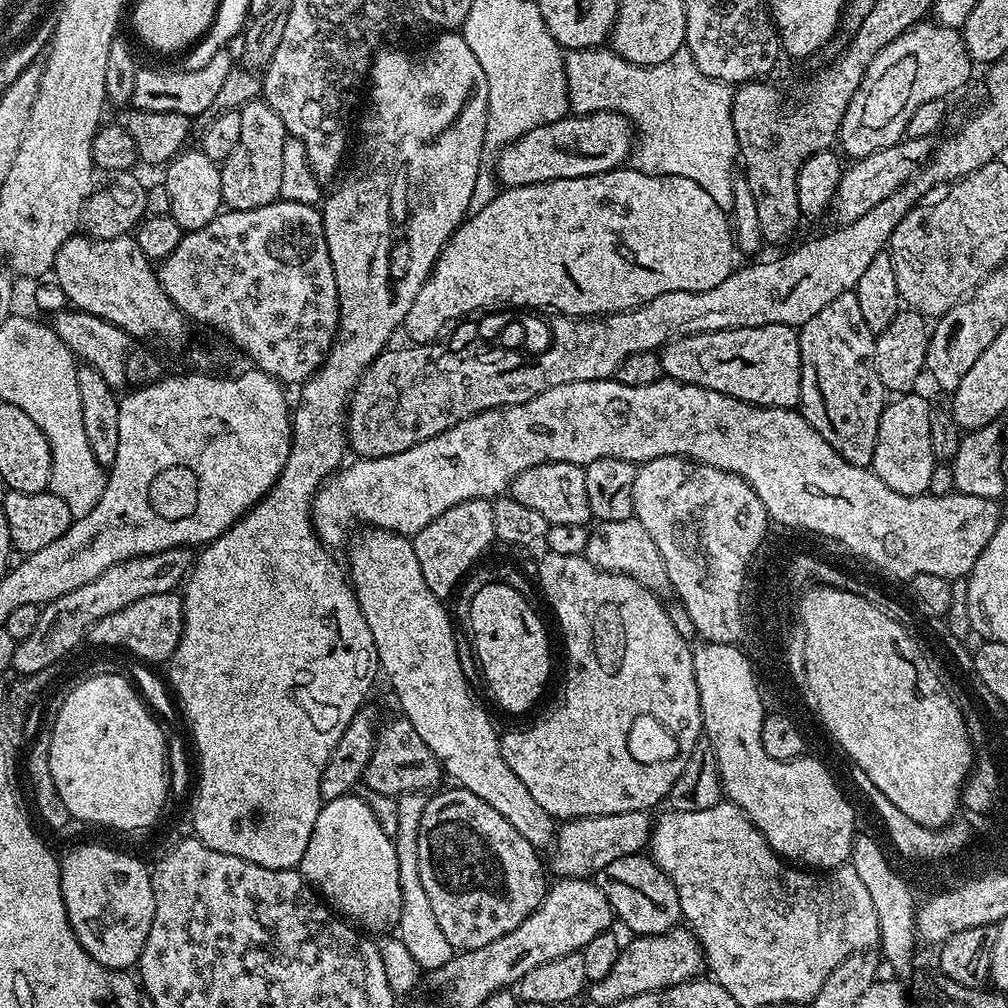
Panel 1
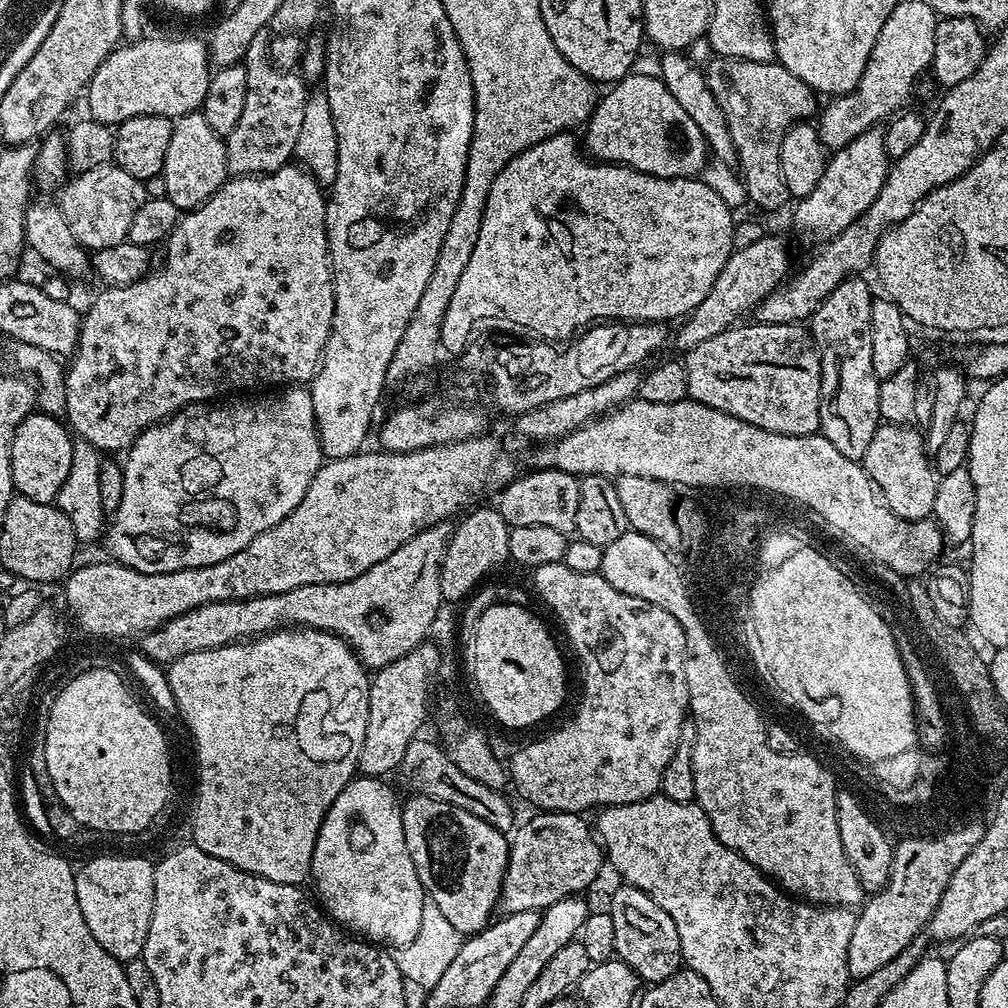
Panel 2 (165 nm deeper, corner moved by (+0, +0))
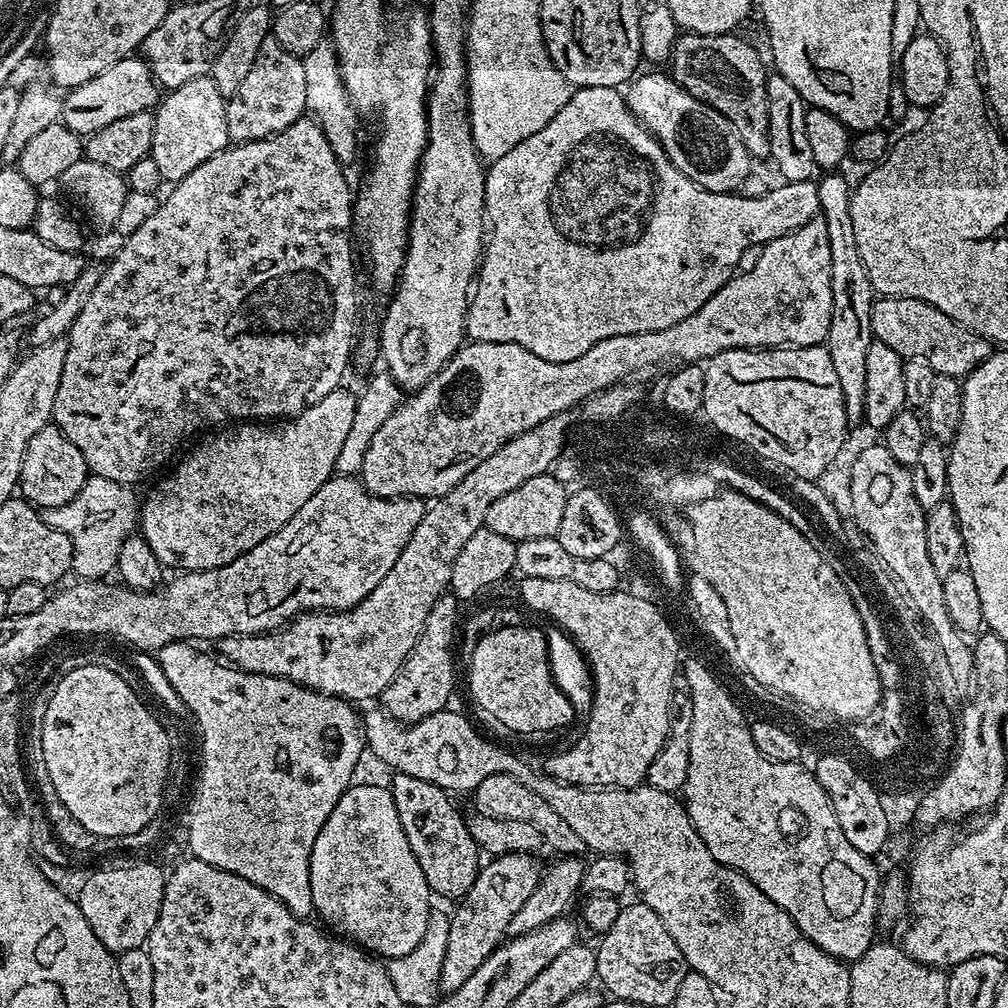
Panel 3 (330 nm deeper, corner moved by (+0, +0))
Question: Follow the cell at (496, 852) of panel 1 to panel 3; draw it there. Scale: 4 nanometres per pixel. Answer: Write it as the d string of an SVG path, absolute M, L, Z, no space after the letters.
M396 772L393 777L390 791L394 798L394 806L398 810L402 830L406 830L406 842L410 842L410 850L414 850L414 858L418 858L418 866L422 866L422 874L426 874L429 889L435 895L437 892L440 896L464 897L482 867L482 853L476 847L474 838L470 834L467 819L462 812L460 816L459 810L452 805L451 798L453 797L445 789L439 788L437 784L432 784L422 778L414 778L405 772Z

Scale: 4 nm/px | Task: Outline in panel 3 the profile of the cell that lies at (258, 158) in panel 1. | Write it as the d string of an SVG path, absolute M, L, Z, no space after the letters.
M269 34L254 58L254 67L246 73L242 86L226 100L228 139L236 144L268 140L298 122L306 112L306 70L303 59L278 46Z

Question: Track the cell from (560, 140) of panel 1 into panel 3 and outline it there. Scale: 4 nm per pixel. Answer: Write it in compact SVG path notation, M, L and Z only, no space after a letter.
M648 70L645 76L637 75L627 85L628 109L635 114L646 131L659 142L662 150L670 158L670 162L674 162L674 166L682 170L682 174L686 174L686 178L690 178L695 184L711 192L735 193L742 186L742 182L746 182L746 178L753 175L754 157L742 146L738 134L725 116L718 114L718 110L714 110L709 104L704 104L698 98L691 96L677 80L672 79L671 75L664 73L663 76L660 72L663 71Z

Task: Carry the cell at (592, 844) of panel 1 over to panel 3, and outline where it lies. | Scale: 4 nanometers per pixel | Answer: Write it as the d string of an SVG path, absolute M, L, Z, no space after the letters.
M526 852L493 857L475 876L470 890L457 903L458 908L450 916L449 941L446 960L442 964L440 989L443 993L453 992L462 986L496 948L505 941L510 922L526 898L534 894L540 884L542 867L535 855Z

